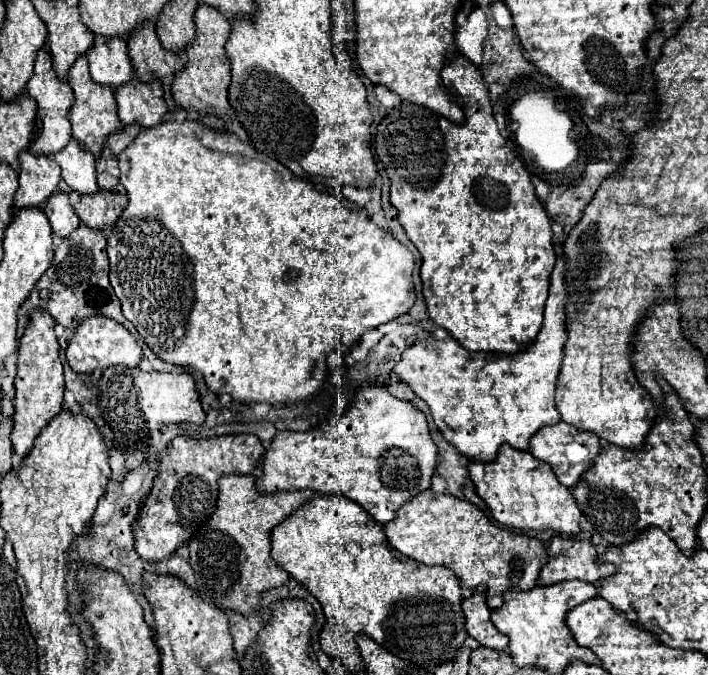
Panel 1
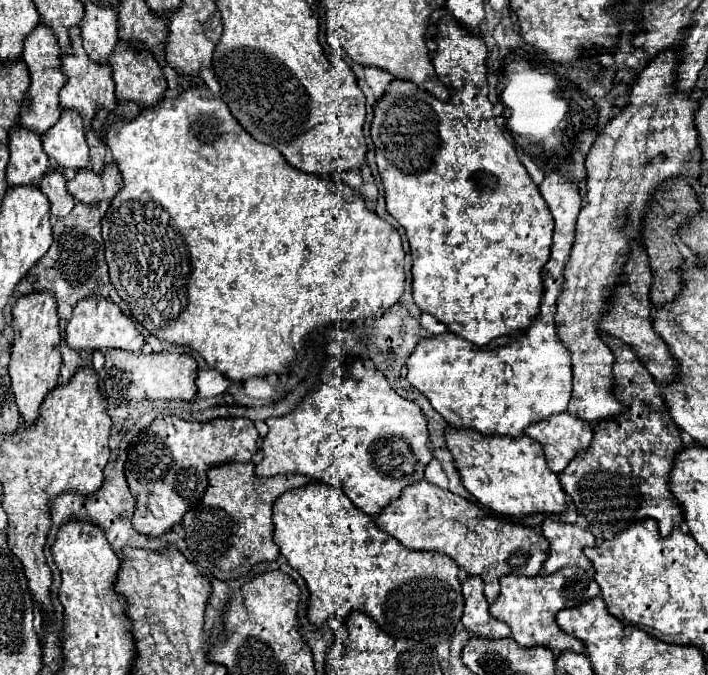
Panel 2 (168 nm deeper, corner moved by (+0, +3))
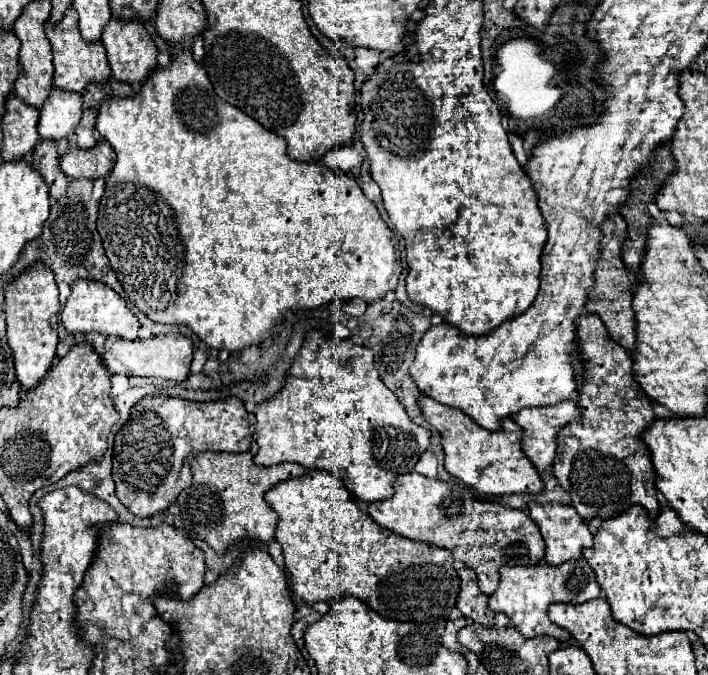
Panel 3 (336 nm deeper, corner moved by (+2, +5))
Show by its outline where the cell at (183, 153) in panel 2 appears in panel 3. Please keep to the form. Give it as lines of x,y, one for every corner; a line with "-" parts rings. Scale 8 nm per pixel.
191,52
179,54
167,68
157,68
151,74
151,78
145,82
145,88
141,88
135,96
105,100
99,108
97,130
103,136
103,140
107,140
113,146
117,154
115,168
107,178
105,194
99,202
97,232
103,240
105,254
127,298
149,320
159,324
187,326
209,348
227,350
229,354
233,354
249,348
251,344
261,344
265,338
269,338
273,326
283,318
285,310
319,308
324,304
341,304
355,298
365,302
375,302
383,298
387,292
397,288
397,280
403,270
401,264
397,262
397,252
395,252
393,238
397,238
397,234
385,224
375,204
363,196
357,180
341,170
325,168
321,162
291,160
285,152
283,138
275,136
273,132
267,132
259,122
243,114
239,108
215,96
207,72
193,60

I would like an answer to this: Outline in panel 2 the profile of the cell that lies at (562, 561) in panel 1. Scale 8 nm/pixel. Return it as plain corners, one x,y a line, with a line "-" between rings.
543,520
543,536
549,540
549,558
545,560
545,572
557,572
565,566
591,568
589,558
583,554
585,544
595,544
595,536
589,530
579,528
577,524

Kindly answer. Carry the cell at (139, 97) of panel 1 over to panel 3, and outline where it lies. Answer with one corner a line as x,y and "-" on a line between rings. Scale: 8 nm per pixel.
111,18
107,28
103,30
101,42
107,50
107,60
109,60
113,78
117,82
127,82
127,84
133,84
133,88
141,88
145,80
151,76
151,72
157,70
157,48
141,22
137,20
121,22
117,18

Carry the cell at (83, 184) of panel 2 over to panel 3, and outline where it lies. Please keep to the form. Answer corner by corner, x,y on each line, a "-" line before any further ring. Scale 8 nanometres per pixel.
99,142
97,148
91,150
69,150
61,158
61,170
65,176
77,180
97,180
107,178
115,164
115,152
107,142

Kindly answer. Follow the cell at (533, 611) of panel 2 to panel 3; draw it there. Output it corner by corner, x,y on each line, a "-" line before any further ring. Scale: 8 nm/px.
573,560
565,562
561,566
547,566
547,564
537,564
537,566
503,566
501,570
501,582
499,588
495,590
493,596
489,596
489,608
495,612
503,612
511,618
513,626
525,636
525,638
535,638
535,636
553,636
559,642
571,640
571,634
567,630
559,630
557,624
551,624
547,616
547,608
553,602
581,603
582,596
585,602
593,600
601,594
601,588
593,576
593,570
585,560

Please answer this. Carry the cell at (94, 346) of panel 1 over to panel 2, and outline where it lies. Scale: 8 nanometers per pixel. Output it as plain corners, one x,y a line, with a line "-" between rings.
87,296
77,302
73,316
65,326
67,344
75,350
99,350
99,348
121,348
139,354
143,346
143,334
137,330
137,324
121,312
121,308
109,298

